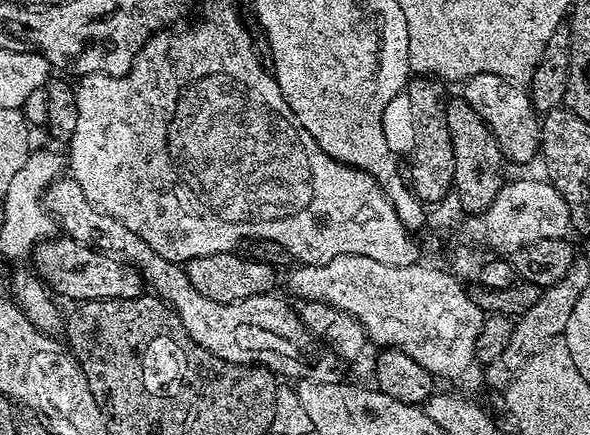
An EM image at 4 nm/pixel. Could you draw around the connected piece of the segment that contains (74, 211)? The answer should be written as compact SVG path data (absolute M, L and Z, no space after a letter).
M60 177L52 181L43 191L43 208L66 238L92 247L117 261L131 264L144 284L175 310L185 333L189 333L189 337L197 341L201 349L230 363L253 363L268 367L276 376L283 378L284 375L287 381L338 383L344 378L345 363L339 358L339 352L327 349L319 359L320 344L316 336L299 320L298 310L294 306L291 308L285 300L278 299L278 294L255 295L227 304L203 297L193 289L193 285L189 285L187 272L180 264L161 257L161 253L141 241L133 229L121 225L117 217L94 207L75 179Z

